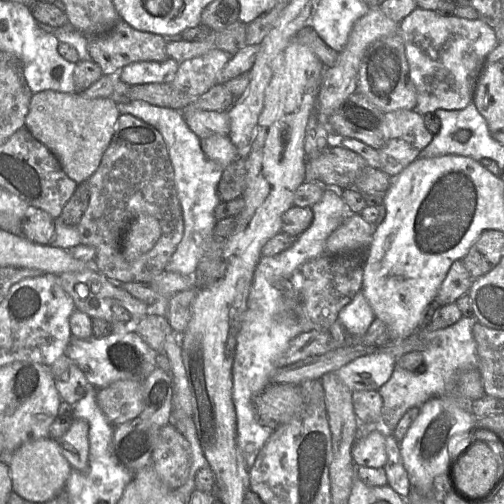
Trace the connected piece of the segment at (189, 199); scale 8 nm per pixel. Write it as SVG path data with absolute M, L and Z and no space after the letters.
M141 100L118 103L117 109L119 114L129 113L152 125L163 137L172 163L184 223L183 237L167 263L165 271L194 275L199 260L214 238L213 230L217 223L214 210L221 203L217 187L224 168L206 157L200 138L188 127L181 111Z

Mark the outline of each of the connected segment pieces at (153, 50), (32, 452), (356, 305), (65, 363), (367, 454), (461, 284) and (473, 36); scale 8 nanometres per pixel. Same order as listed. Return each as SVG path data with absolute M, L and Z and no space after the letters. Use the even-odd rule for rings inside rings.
M120 20L115 27L104 35L88 38L88 51L91 59L97 63L103 74L112 75L130 63L155 61L162 62L168 58L167 40L158 34L139 31Z
M50 437L23 443L10 455L8 466L13 491L22 498L37 503L50 501L64 490L72 469L62 455L58 441Z
M361 290L340 310L338 315L338 320L353 338L363 336L374 319L373 310Z
M64 354L50 368L62 401L74 405L85 396L89 382L73 360Z
M375 430L363 438L357 438L351 448L356 467L383 468L387 461L385 439L388 433Z
M457 260L452 264L434 301L441 307L455 303L459 297L468 293L472 282L473 278L466 269L463 260Z
M416 8L399 23L398 33L417 91L416 112L423 116L438 109L462 110L472 103L486 58L498 44L493 28L480 19L444 17L436 11Z

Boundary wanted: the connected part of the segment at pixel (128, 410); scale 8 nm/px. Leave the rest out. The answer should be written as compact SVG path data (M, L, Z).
M118 380L97 391L97 404L112 425L117 426L139 416L143 409L143 382Z

